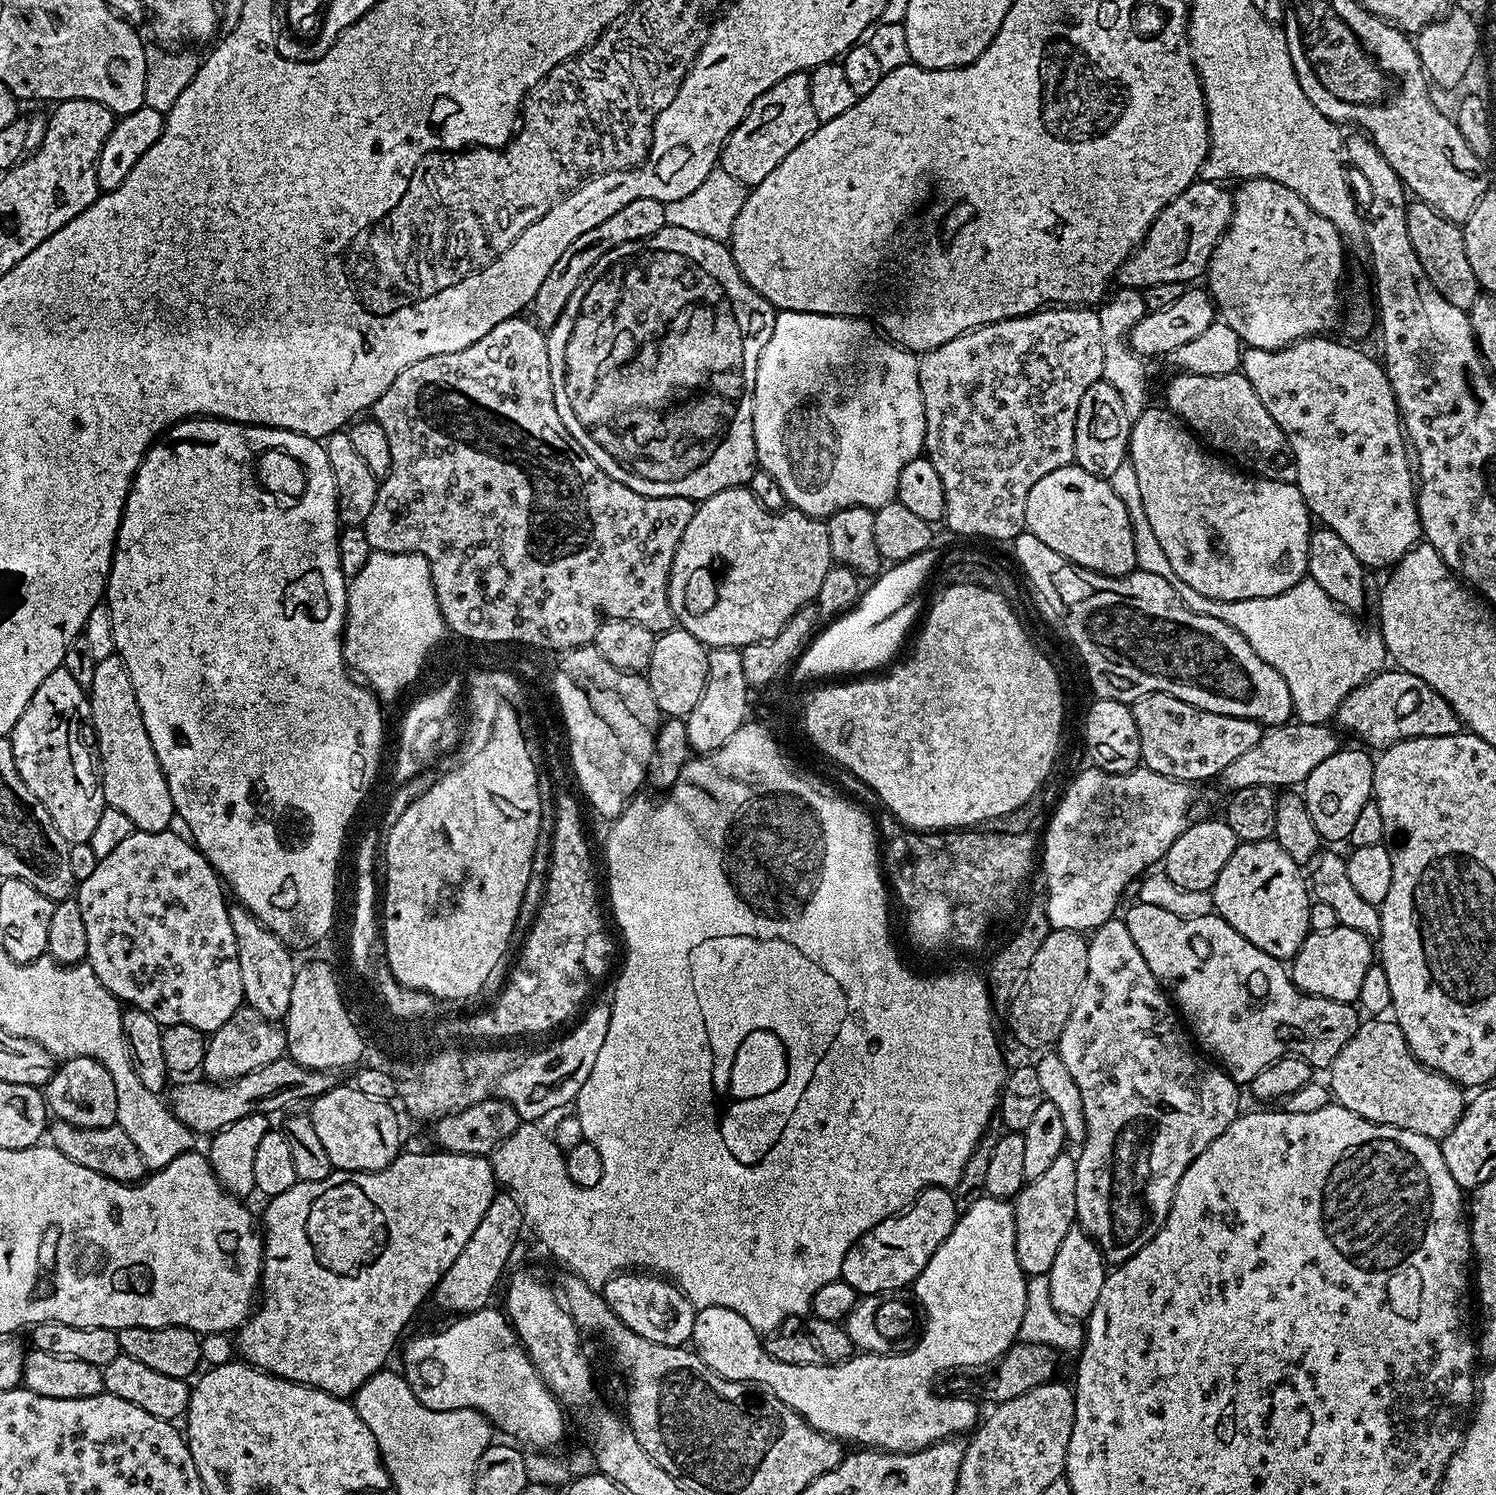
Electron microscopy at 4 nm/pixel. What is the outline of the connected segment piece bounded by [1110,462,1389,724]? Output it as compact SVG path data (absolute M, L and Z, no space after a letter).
M1130 462L1118 466L1118 470L1114 470L1110 478L1110 483L1114 494L1122 498L1122 506L1126 506L1126 514L1130 514L1130 526L1134 530L1137 569L1166 578L1174 594L1178 594L1178 598L1182 598L1182 602L1190 610L1198 614L1206 614L1210 618L1218 618L1234 626L1234 630L1238 630L1238 634L1242 634L1242 638L1246 638L1246 642L1254 646L1254 654L1258 654L1262 662L1270 662L1270 666L1274 666L1274 670L1278 670L1278 674L1286 678L1286 686L1290 686L1292 710L1296 720L1307 724L1328 724L1335 717L1338 706L1344 701L1346 694L1350 694L1359 684L1364 684L1385 667L1389 655L1379 631L1372 629L1371 632L1368 628L1360 628L1359 622L1356 621L1359 619L1353 613L1340 609L1328 597L1326 590L1322 590L1322 586L1318 586L1311 578L1300 580L1293 588L1277 596L1249 600L1215 600L1206 598L1206 594L1198 594L1194 586L1186 586L1186 582L1182 582L1182 578L1174 574L1174 566L1170 566L1170 558L1166 558L1166 554L1162 551L1162 545L1158 543L1154 529L1150 526L1150 518L1146 518L1146 510L1142 507L1142 490L1138 486L1138 474L1134 474L1134 466Z

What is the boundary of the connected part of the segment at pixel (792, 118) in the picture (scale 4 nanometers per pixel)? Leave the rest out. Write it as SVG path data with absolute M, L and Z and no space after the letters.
M795 72L782 82L770 86L746 110L742 122L726 138L724 149L720 151L718 166L730 174L730 178L738 178L745 186L762 182L770 170L798 146L815 130L817 126L814 106L810 106L810 82L808 72Z

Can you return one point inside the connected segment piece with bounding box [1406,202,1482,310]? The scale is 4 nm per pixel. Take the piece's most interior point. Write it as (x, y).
(1439, 243)

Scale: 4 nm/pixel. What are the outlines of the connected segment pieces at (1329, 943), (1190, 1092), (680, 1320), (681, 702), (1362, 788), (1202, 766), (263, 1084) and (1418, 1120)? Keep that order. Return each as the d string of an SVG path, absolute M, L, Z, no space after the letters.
M1337 926L1325 932L1309 931L1298 954L1290 961L1292 981L1306 994L1355 1005L1360 999L1366 970L1374 963L1373 941L1358 930Z
M1120 918L1106 921L1091 933L1086 982L1082 982L1072 1002L1058 1051L1074 1082L1078 1082L1082 1110L1086 1110L1086 1139L1076 1156L1076 1224L1100 1247L1109 1265L1125 1264L1166 1222L1174 1190L1178 1190L1178 1182L1190 1162L1241 1115L1242 1088L1198 1051L1173 1001L1154 978L1150 966L1146 966L1142 950L1134 946L1134 938L1130 938L1130 930Z
M629 1270L626 1272L620 1272L616 1276L611 1276L607 1282L604 1283L604 1287L602 1289L602 1295L604 1301L608 1303L610 1306L610 1310L614 1310L614 1314L617 1316L618 1319L625 1324L630 1330L634 1330L634 1334L638 1334L642 1338L646 1338L646 1342L658 1342L658 1346L670 1346L671 1348L682 1348L685 1347L689 1342L688 1339L693 1339L694 1333L697 1331L698 1328L698 1312L697 1309L692 1307L692 1303L688 1301L684 1297L684 1292L681 1288L677 1288L675 1283L671 1279L665 1278L659 1274L649 1274L647 1271L644 1270Z
M673 626L669 632L661 632L654 642L654 654L646 669L646 679L658 710L668 718L688 717L706 689L709 649L704 640L694 638L682 626Z
M1344 746L1339 752L1330 754L1330 758L1322 762L1322 766L1314 766L1314 770L1302 785L1302 795L1310 810L1310 818L1314 818L1314 826L1325 841L1347 841L1350 826L1354 826L1362 806L1366 806L1373 799L1373 757L1368 757L1369 753L1363 747L1355 747Z
M1155 692L1149 696L1138 698L1131 704L1134 722L1138 726L1138 742L1140 743L1140 759L1143 767L1154 770L1166 778L1174 778L1185 782L1208 780L1219 777L1220 772L1234 762L1234 758L1246 754L1254 742L1258 742L1262 731L1261 725L1252 720L1234 718L1226 714L1214 714L1201 708L1190 706L1170 694Z
M283 1056L228 1083L213 1083L199 1078L188 1078L185 1084L173 1087L170 1107L182 1123L195 1134L208 1132L215 1134L227 1125L232 1125L239 1118L252 1113L274 1115L284 1109L290 1102L313 1100L335 1087L335 1075L329 1071L311 1070L289 1056Z
M1392 1018L1365 1019L1354 1038L1338 1050L1328 1072L1333 1101L1375 1124L1414 1130L1414 1134L1426 1134L1439 1142L1464 1113L1465 1089L1418 1062Z

